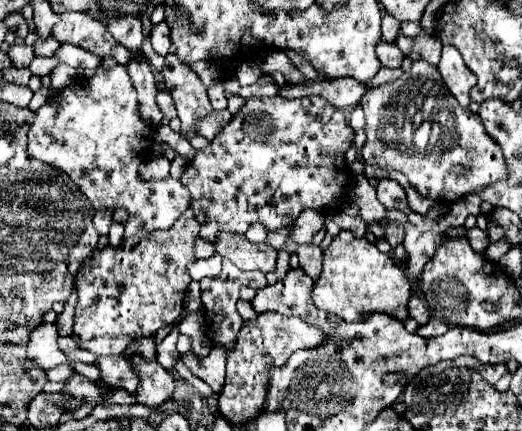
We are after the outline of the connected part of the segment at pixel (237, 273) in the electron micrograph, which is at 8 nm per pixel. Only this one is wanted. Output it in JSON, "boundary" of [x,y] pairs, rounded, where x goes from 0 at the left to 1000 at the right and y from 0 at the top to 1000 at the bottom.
{"boundary":[[[435,601],[425,606],[423,633],[412,643],[393,643],[383,652],[385,694],[389,715],[393,717],[391,745],[393,754],[404,756],[408,766],[420,766],[420,794],[435,807],[446,807],[450,798],[450,780],[458,770],[458,761],[466,756],[462,733],[454,729],[454,696],[458,696],[458,677],[464,664],[475,664],[489,673],[511,664],[508,636],[498,629],[467,631],[456,624],[444,608]]]}

